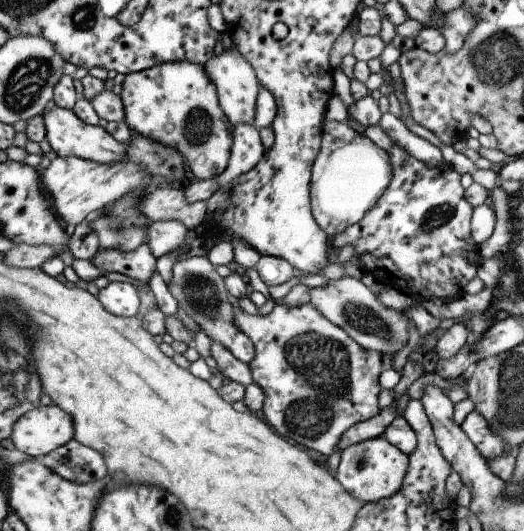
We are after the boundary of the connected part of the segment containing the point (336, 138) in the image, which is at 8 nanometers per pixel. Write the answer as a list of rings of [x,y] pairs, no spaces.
[[[324,119],[322,130],[322,145],[312,168],[310,205],[313,218],[331,238],[359,222],[365,213],[375,206],[389,184],[392,166],[385,150],[379,148],[367,135],[359,134],[345,120],[339,122]]]

